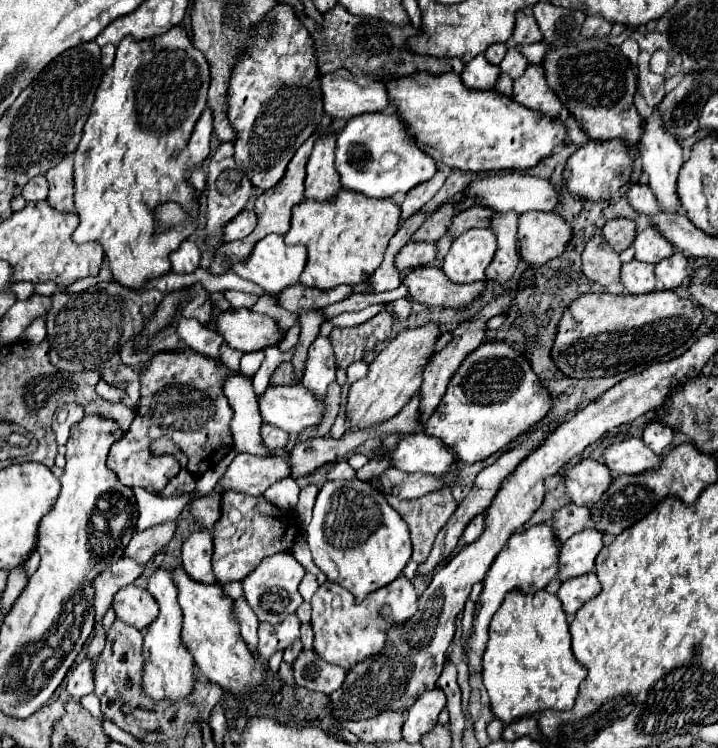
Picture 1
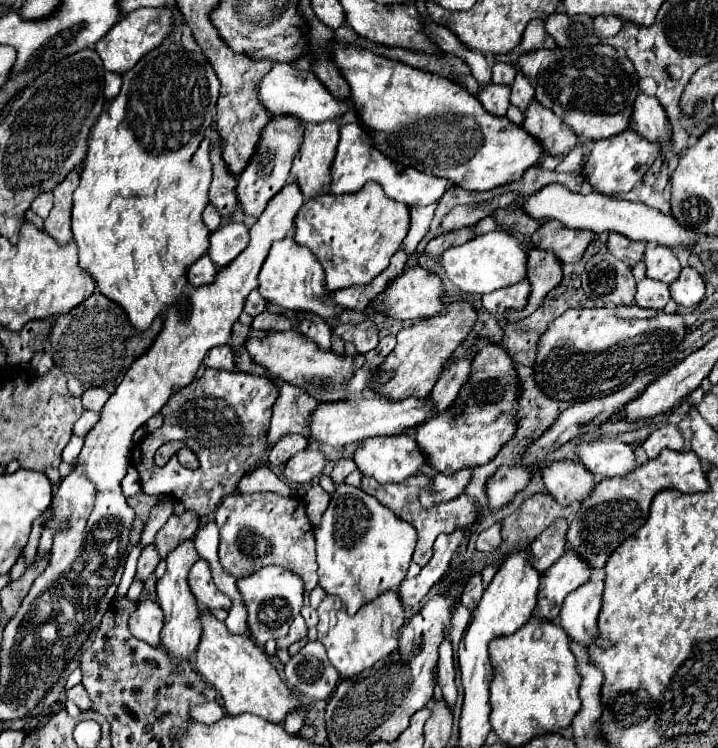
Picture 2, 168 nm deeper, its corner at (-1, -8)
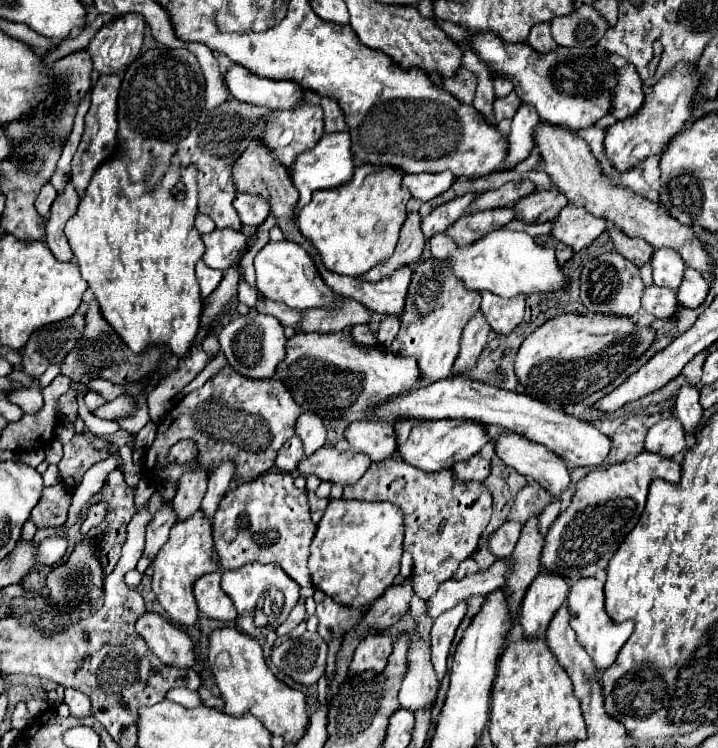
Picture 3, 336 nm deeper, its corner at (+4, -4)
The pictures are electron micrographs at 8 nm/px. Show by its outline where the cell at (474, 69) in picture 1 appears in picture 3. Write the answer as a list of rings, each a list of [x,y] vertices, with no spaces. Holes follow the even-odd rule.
[[[512,91],[510,95],[506,95],[506,97],[496,97],[494,99],[494,121],[498,123],[498,121],[502,121],[504,117],[514,117],[514,113],[516,113],[516,105],[520,103],[520,99],[518,99],[518,95],[516,95],[516,91]]]

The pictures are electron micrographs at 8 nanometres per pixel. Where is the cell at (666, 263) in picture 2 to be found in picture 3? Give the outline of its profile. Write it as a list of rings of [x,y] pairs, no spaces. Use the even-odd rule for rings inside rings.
[[[656,249],[650,259],[652,271],[654,271],[654,283],[668,289],[678,289],[684,277],[684,261],[682,257],[672,249]]]

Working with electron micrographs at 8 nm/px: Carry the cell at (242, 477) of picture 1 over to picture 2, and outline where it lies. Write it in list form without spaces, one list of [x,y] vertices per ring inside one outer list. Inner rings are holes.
[[[305,449],[287,461],[285,475],[293,483],[309,483],[323,473],[325,463],[327,463],[327,457],[323,451]]]

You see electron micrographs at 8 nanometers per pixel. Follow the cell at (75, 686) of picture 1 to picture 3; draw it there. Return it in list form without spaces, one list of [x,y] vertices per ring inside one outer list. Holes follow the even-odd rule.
[[[72,687],[66,689],[64,703],[70,707],[70,713],[74,717],[86,717],[86,715],[90,715],[90,699],[84,693],[80,693],[80,691],[72,689]]]

